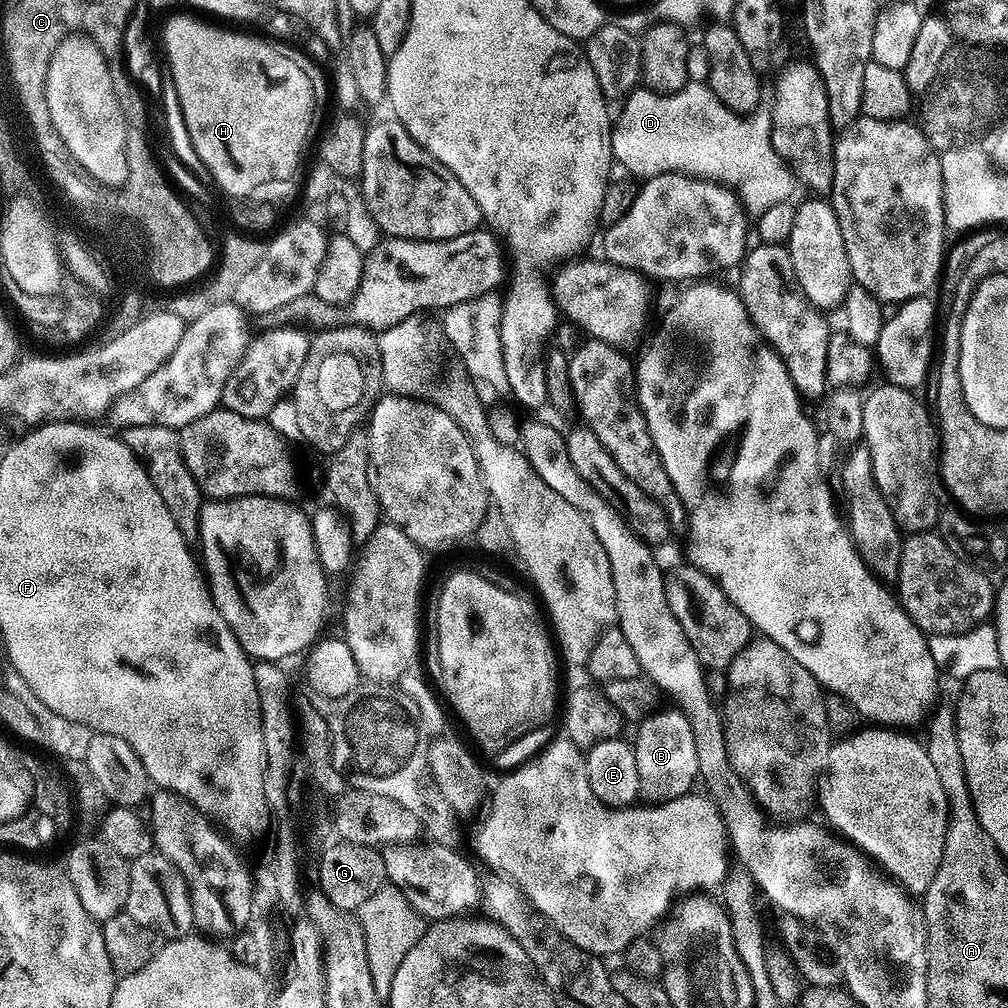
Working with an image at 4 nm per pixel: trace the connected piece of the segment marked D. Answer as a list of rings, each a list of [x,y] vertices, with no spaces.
[[[687,83],[682,90],[663,93],[640,86],[624,97],[624,109],[612,125],[612,158],[632,178],[682,172],[717,180],[731,188],[749,213],[758,214],[795,197],[798,181],[771,142],[771,123],[760,114],[730,110],[707,83]]]

